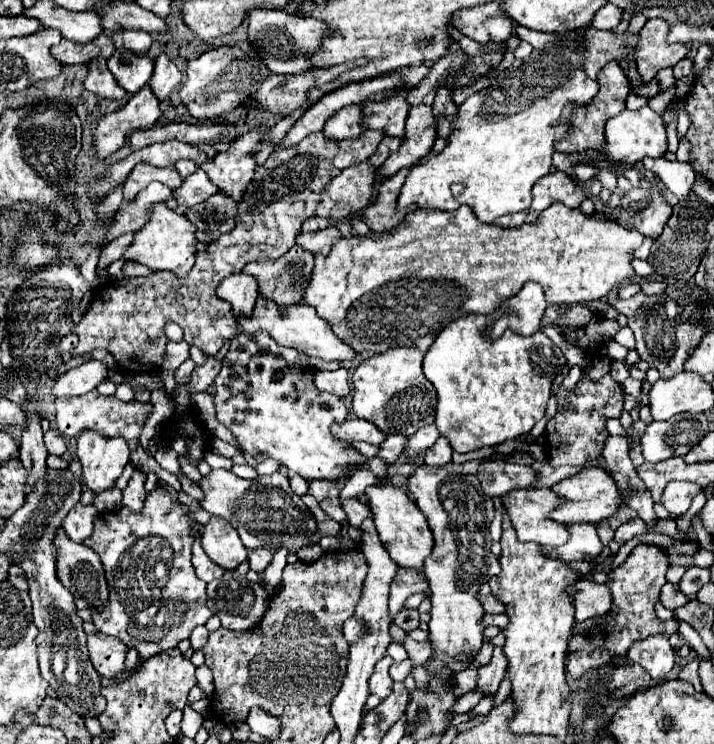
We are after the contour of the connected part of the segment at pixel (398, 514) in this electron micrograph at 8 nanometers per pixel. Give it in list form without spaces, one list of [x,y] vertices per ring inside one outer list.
[[[375,484],[365,490],[371,502],[371,510],[375,514],[375,526],[379,532],[379,538],[389,552],[389,556],[399,562],[401,568],[423,568],[425,556],[433,550],[433,534],[429,530],[429,524],[423,516],[423,512],[417,508],[417,504],[409,498],[409,494],[393,484]]]

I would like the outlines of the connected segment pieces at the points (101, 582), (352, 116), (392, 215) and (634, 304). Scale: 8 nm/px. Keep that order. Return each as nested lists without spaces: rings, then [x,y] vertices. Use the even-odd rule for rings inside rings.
[[[63,528],[57,530],[53,544],[57,548],[57,578],[63,586],[73,596],[85,598],[89,606],[105,604],[109,590],[99,556],[91,548],[73,542]]]
[[[345,106],[343,110],[335,112],[325,128],[323,128],[323,134],[335,142],[339,140],[345,140],[345,138],[355,138],[363,132],[361,128],[361,120],[363,120],[363,114],[361,114],[361,106]]]
[[[409,168],[401,170],[393,178],[387,178],[379,186],[379,194],[377,194],[375,202],[359,212],[359,218],[373,232],[387,232],[387,230],[395,228],[405,218],[407,210],[399,210],[397,208],[397,196],[399,196],[399,190],[401,190],[401,186],[405,182],[405,174],[407,172],[409,172]]]
[[[637,292],[637,294],[631,296],[629,300],[621,300],[619,296],[611,296],[607,302],[609,302],[609,306],[613,306],[619,314],[631,316],[631,314],[635,314],[635,310],[643,304],[643,300],[645,300],[645,294],[643,294],[643,292]]]

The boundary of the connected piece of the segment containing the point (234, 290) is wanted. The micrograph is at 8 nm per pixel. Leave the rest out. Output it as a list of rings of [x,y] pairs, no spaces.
[[[243,272],[231,274],[219,284],[217,296],[231,304],[231,310],[233,310],[235,318],[251,318],[253,306],[259,298],[257,282]]]

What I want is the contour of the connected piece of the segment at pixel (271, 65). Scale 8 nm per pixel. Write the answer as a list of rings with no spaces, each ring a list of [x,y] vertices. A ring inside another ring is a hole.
[[[251,10],[247,40],[259,58],[265,62],[269,72],[273,74],[305,74],[307,70],[307,50],[315,50],[319,46],[319,38],[323,36],[323,22],[315,18],[299,18],[295,14],[287,14],[285,10]]]

